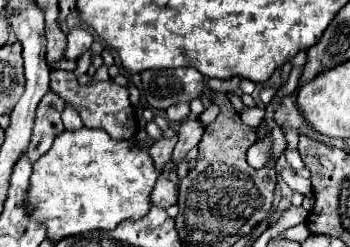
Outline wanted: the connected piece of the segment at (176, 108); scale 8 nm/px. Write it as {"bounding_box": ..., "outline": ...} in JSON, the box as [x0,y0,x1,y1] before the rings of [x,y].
{"bounding_box":[165,102,189,122],"outline":[[[183,102],[173,104],[173,106],[169,106],[169,108],[165,110],[165,114],[167,114],[167,120],[181,122],[181,120],[185,120],[185,118],[189,116],[189,104],[183,104]]]}

